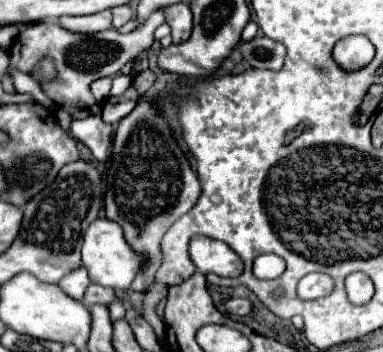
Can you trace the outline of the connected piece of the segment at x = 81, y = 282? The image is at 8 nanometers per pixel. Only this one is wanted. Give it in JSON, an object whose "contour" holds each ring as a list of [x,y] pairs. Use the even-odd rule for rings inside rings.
{"contour":[[[78,268],[78,270],[70,272],[66,278],[62,278],[58,286],[60,286],[62,292],[66,292],[70,298],[82,300],[82,294],[84,294],[84,290],[86,290],[88,284],[90,284],[90,278],[88,278],[86,268]]]}

